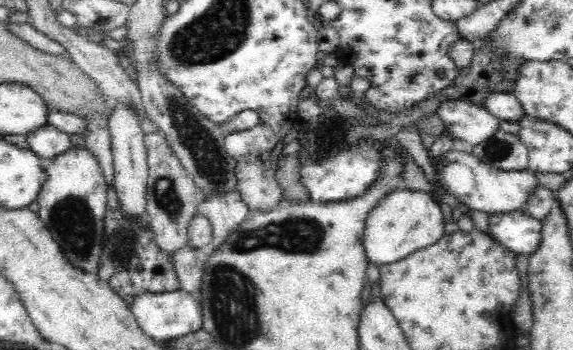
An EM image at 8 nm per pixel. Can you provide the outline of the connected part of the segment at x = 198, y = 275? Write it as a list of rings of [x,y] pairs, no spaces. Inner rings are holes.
[[[190,246],[185,247],[175,257],[174,268],[178,275],[180,289],[191,295],[193,292],[202,292],[204,265],[207,263],[205,251],[197,251]]]

